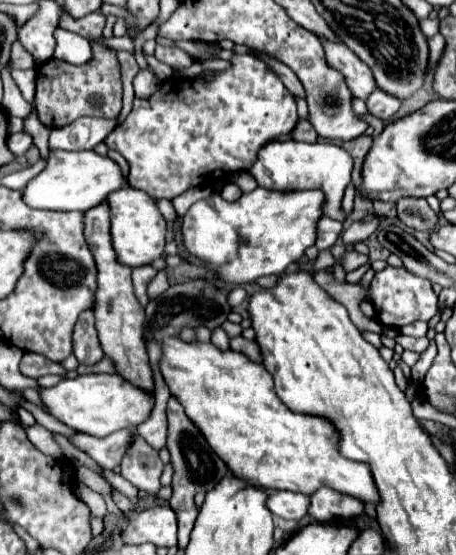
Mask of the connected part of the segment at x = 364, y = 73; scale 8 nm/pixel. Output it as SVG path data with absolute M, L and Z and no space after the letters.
M323 40L323 46L327 52L329 66L333 66L345 76L347 86L353 92L353 96L367 100L369 94L377 90L377 82L371 70L367 68L367 64L359 62L359 58L355 58L355 54L351 54L351 50L345 44L333 44L333 42Z

